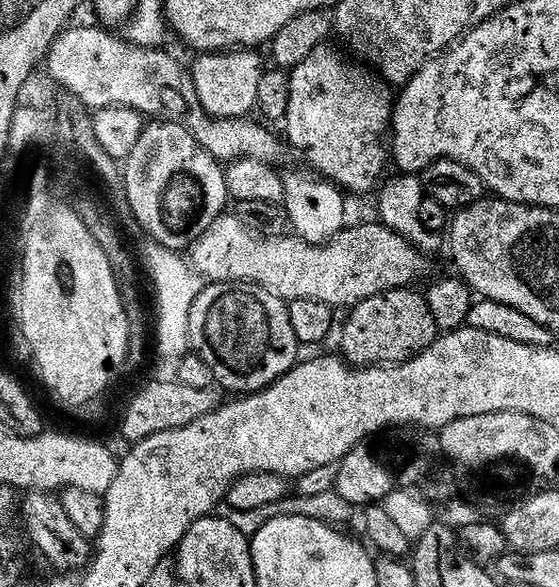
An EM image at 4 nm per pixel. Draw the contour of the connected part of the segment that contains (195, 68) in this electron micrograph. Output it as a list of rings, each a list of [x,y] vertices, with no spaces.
[[[221,51],[197,56],[197,61],[190,65],[190,76],[198,91],[198,99],[210,117],[248,117],[251,109],[257,108],[258,85],[266,70],[266,65],[260,62],[256,51]]]

